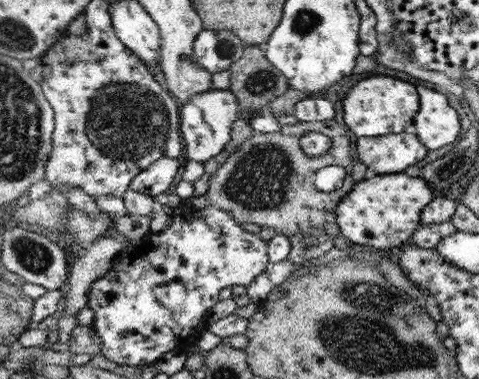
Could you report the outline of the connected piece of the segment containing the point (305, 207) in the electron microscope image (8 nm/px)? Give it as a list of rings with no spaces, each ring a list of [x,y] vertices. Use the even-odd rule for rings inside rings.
[[[335,120],[283,125],[280,133],[255,132],[212,174],[205,194],[209,205],[219,206],[240,224],[257,223],[261,227],[273,227],[276,233],[288,237],[307,228],[323,228],[327,221],[336,220],[340,199],[354,188],[350,173],[354,165],[346,133],[348,131]],[[306,132],[330,137],[332,146],[320,156],[306,155],[299,143]],[[329,165],[344,167],[344,183],[333,192],[318,191],[313,187],[313,175]]]

